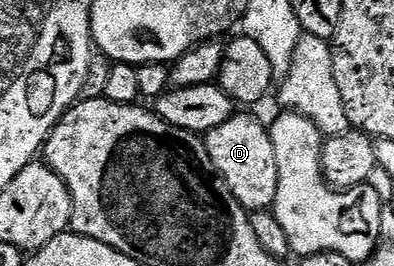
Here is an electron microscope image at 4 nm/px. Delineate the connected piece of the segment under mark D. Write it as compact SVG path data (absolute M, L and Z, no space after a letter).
M236 112L225 124L208 130L205 141L215 171L229 184L240 204L248 212L271 210L277 196L277 156L273 152L270 129L262 126L251 112Z

